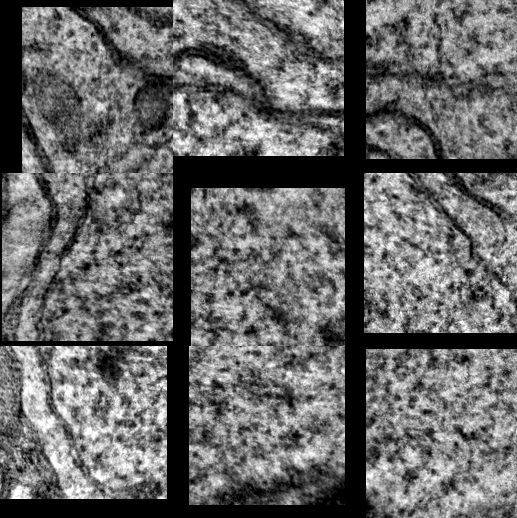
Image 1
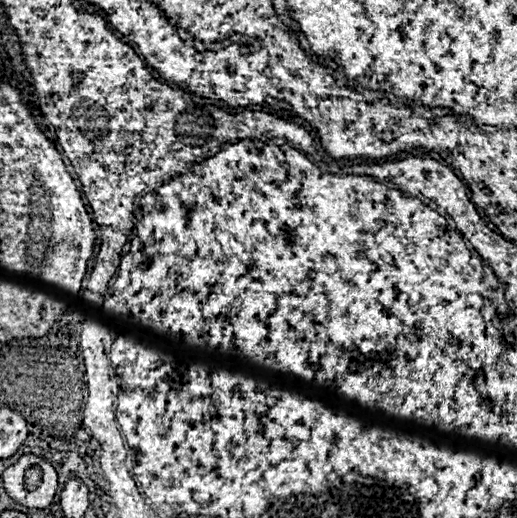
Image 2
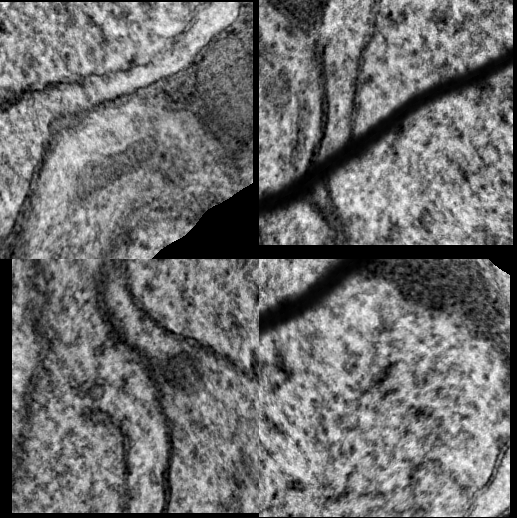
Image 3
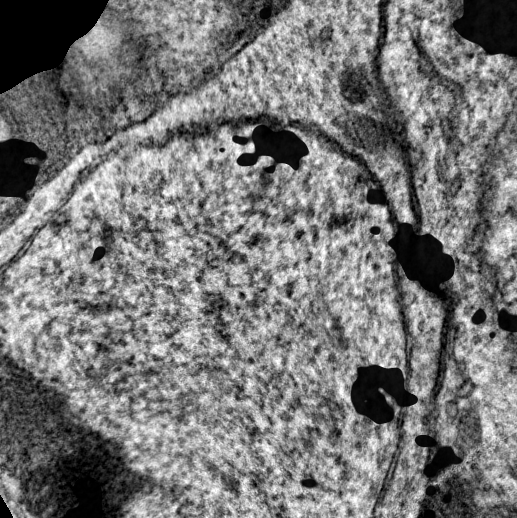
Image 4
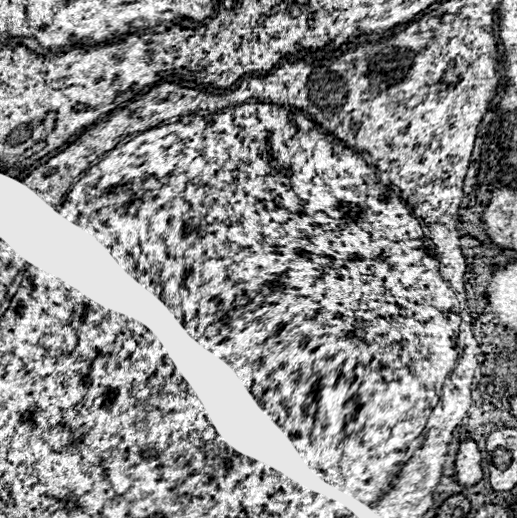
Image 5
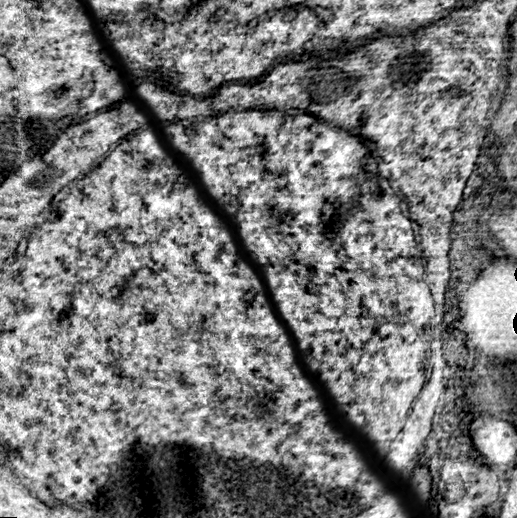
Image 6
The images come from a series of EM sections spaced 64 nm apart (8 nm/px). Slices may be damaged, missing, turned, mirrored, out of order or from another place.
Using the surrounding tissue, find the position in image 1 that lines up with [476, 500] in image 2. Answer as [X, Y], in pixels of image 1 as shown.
[450, 505]

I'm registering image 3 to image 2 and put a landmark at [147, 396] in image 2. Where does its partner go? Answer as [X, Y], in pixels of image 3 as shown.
[455, 470]

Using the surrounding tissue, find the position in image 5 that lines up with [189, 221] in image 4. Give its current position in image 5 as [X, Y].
[374, 270]

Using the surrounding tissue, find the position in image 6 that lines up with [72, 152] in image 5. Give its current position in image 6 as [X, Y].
[112, 117]

